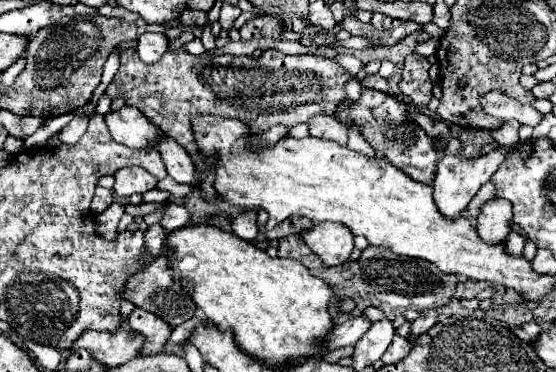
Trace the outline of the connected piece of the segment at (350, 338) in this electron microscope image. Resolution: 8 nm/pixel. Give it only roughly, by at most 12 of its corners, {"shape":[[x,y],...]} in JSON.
{"shape":[[365,313],[347,319],[331,333],[331,351],[355,345],[371,321]]}

